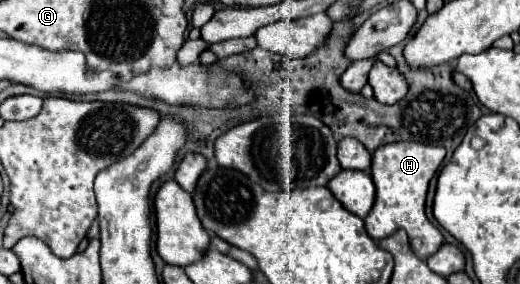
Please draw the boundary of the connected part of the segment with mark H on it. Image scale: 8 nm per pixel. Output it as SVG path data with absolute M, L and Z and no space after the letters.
M393 142L377 148L371 156L371 178L375 184L375 204L365 218L365 230L373 240L383 240L399 228L405 228L413 252L425 260L443 244L441 232L425 216L425 196L429 180L439 170L445 150L439 144Z

